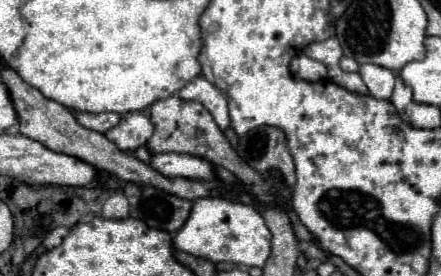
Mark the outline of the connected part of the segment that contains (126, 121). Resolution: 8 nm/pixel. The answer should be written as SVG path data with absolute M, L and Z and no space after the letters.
M128 112L120 118L118 126L114 126L114 128L110 128L110 132L106 132L106 138L112 140L120 150L134 152L136 148L140 148L148 142L152 132L154 132L154 126L146 114Z

